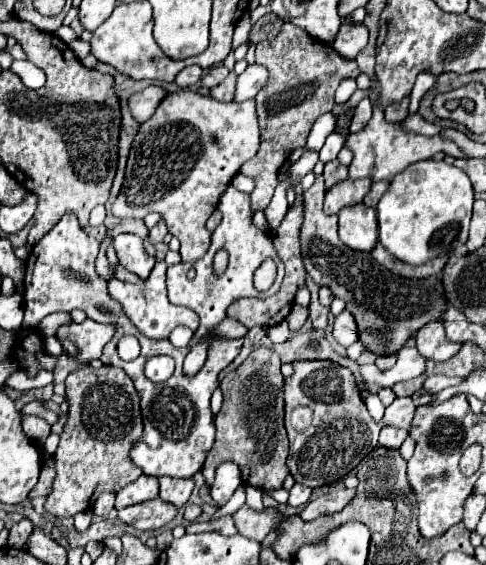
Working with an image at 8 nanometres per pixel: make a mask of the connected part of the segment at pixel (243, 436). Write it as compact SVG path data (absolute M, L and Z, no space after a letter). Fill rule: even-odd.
M255 348L249 358L233 372L221 380L223 408L215 418L215 444L209 450L203 476L211 486L215 476L215 466L223 460L239 464L241 478L261 490L281 488L285 476L289 474L285 460L289 456L289 440L283 426L283 374L281 360L271 348Z

